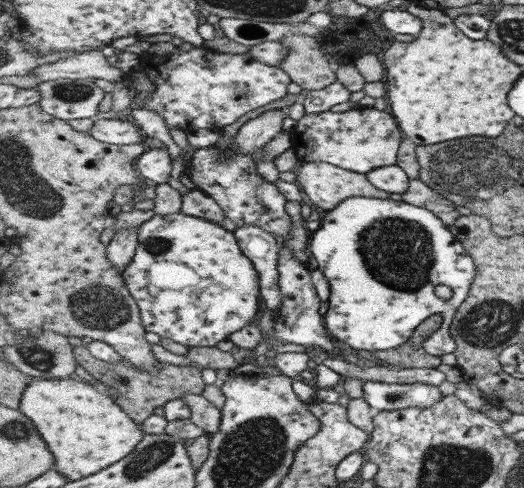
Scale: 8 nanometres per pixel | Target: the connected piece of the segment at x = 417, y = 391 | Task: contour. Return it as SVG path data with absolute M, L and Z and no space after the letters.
M417 382L416 384L364 384L364 399L378 411L405 408L433 408L443 401L441 387Z

